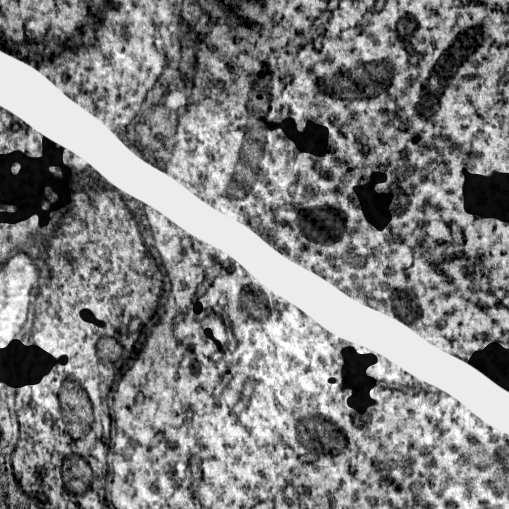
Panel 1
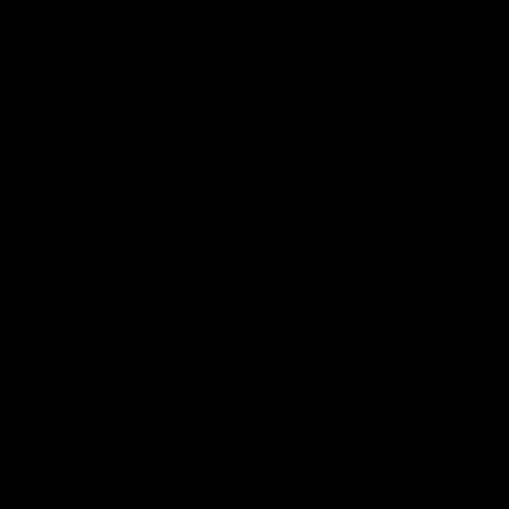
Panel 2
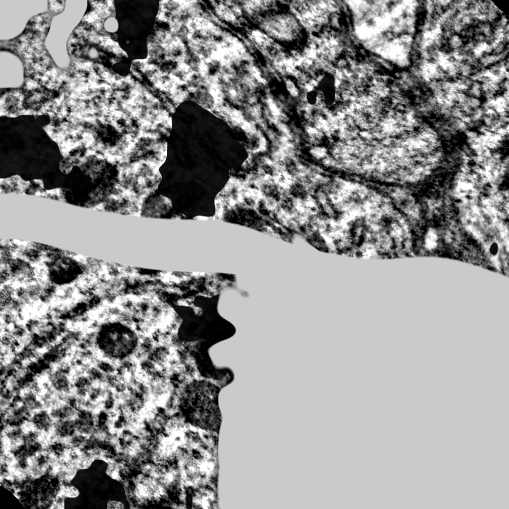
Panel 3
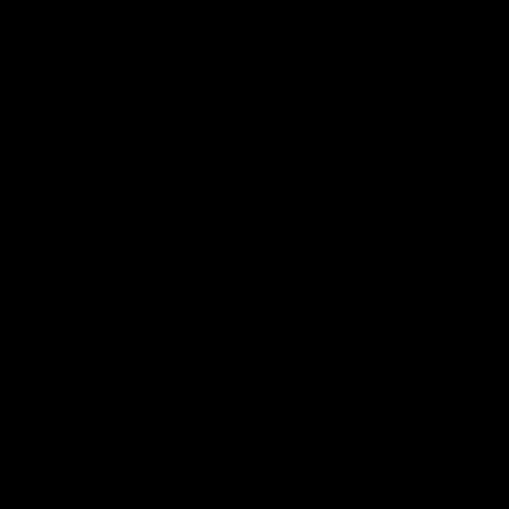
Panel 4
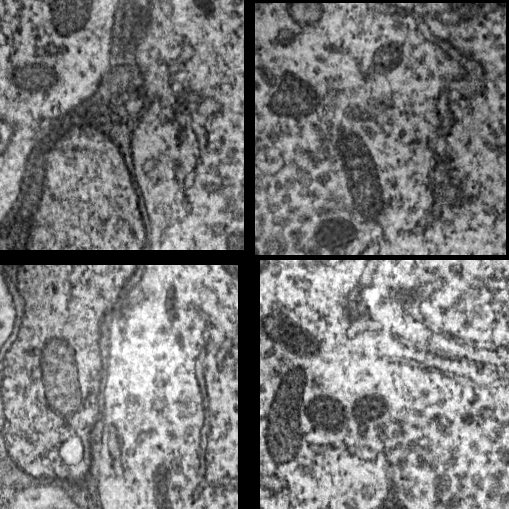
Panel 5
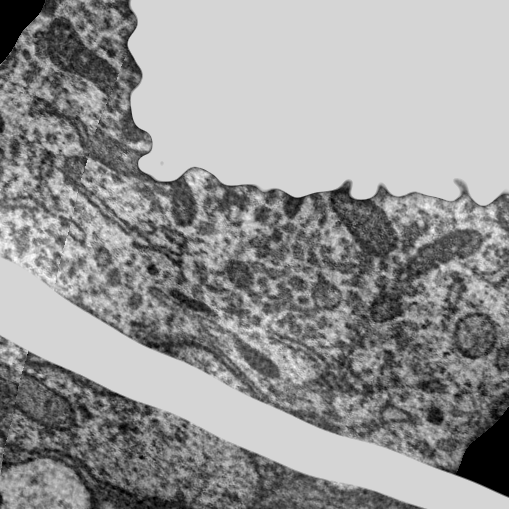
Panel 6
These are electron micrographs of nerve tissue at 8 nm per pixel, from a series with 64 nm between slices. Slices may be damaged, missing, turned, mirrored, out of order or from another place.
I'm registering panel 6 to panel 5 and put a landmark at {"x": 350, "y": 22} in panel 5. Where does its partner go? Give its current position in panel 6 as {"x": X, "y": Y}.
{"x": 484, "y": 291}

